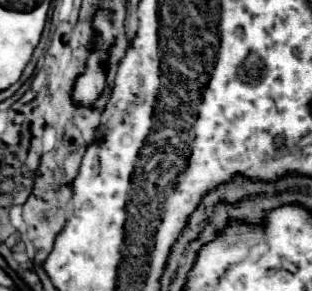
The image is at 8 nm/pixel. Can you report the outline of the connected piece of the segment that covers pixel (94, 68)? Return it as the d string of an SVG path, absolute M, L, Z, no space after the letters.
M99 47L91 53L85 75L81 75L73 89L73 101L79 105L93 105L101 91L105 89L105 71L103 71L103 51Z

